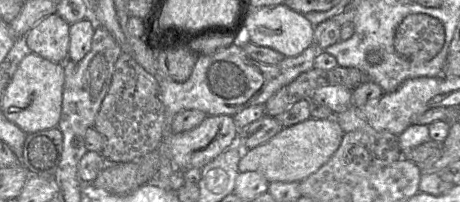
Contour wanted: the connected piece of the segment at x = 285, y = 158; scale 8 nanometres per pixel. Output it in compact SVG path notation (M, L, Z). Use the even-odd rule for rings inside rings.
M334 117L309 118L301 123L284 127L264 144L245 150L238 163L239 172L261 173L270 182L301 182L316 172L335 153L345 133Z

